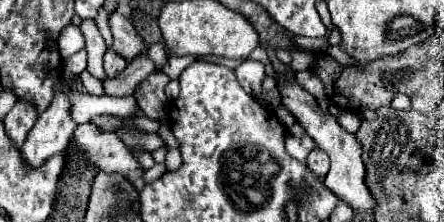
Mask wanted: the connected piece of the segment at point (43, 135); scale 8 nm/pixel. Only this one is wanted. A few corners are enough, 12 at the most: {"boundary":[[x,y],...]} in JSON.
{"boundary":[[55,85],[51,105],[21,147],[31,167],[63,151],[75,129],[69,85]]}

